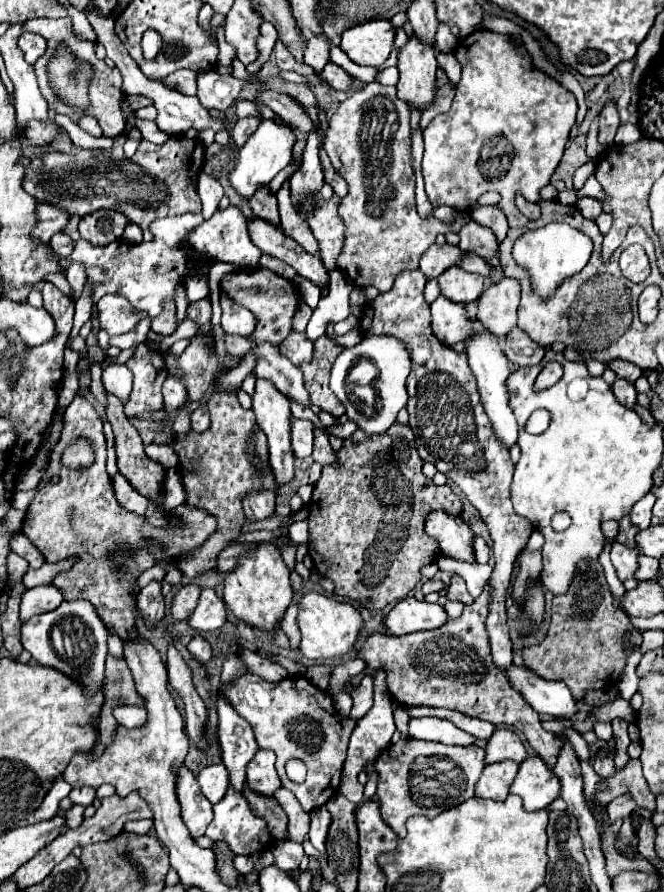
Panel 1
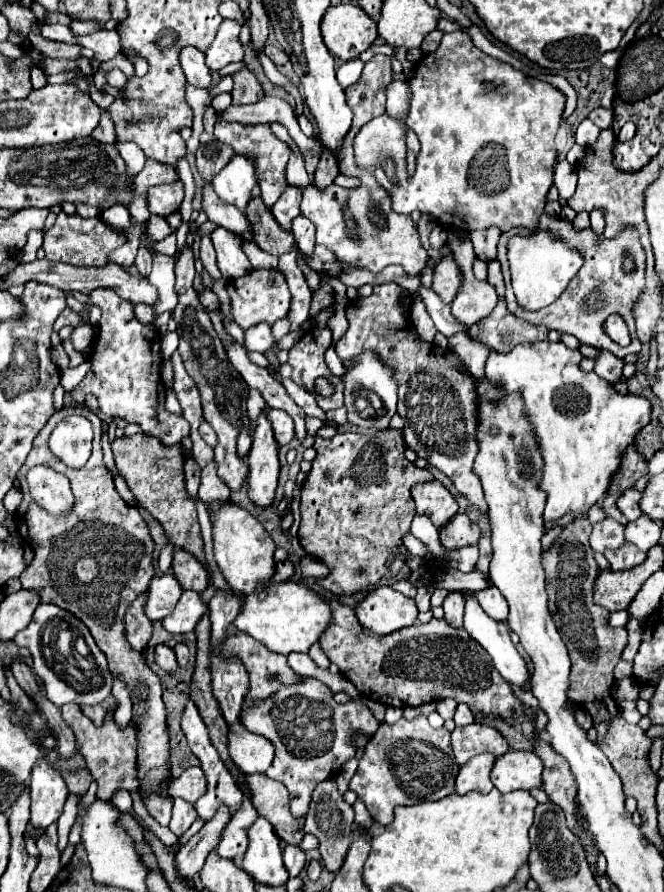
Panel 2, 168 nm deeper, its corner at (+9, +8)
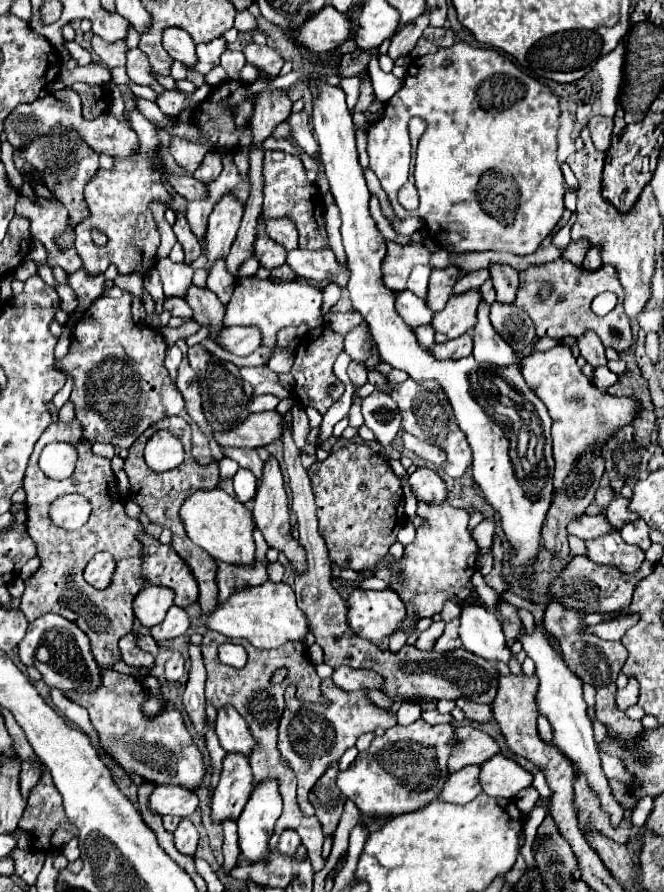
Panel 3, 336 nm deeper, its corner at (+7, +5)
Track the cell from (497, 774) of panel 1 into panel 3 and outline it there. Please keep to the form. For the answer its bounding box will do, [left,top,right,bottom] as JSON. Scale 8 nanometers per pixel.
[440,764,482,804]

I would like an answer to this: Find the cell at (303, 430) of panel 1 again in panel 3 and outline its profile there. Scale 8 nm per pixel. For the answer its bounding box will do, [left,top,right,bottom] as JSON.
[214,410,284,448]

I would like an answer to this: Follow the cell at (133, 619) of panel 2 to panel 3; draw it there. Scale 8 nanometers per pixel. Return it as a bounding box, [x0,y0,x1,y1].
[120,632,154,668]

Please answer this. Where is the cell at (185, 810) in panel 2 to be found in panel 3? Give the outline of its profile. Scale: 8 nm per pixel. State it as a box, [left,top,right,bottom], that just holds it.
[174,818,198,856]

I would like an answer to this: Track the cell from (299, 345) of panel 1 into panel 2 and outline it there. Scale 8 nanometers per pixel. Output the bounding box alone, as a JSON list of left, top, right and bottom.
[244,323,272,353]

